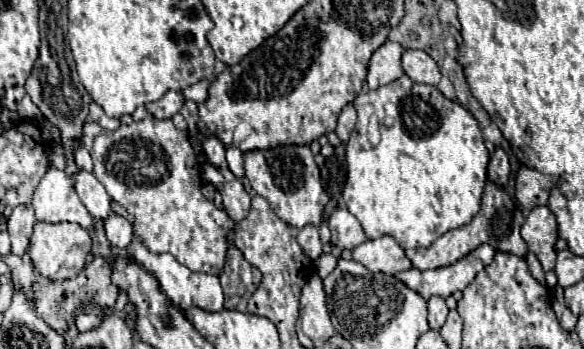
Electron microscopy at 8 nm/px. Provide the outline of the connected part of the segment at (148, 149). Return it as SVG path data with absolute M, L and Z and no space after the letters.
M147 114L145 120L121 126L119 130L103 130L97 122L87 122L83 128L83 146L91 152L95 162L93 174L105 186L107 194L119 202L133 216L135 236L153 252L153 254L171 254L179 264L187 266L193 272L205 272L219 276L225 266L225 256L229 246L229 234L235 228L235 222L227 212L215 206L213 200L207 200L201 192L203 178L201 166L193 152L187 132L181 132L173 126L171 120L157 120L153 114Z

